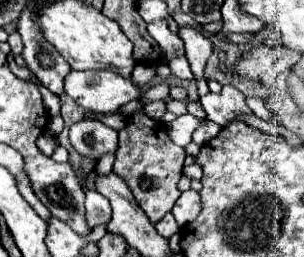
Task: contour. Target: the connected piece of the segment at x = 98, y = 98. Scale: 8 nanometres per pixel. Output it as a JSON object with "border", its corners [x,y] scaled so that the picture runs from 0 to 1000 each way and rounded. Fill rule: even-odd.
{"border":[[[234,272],[214,358],[293,436],[372,436],[457,374],[451,335],[365,272]]]}

